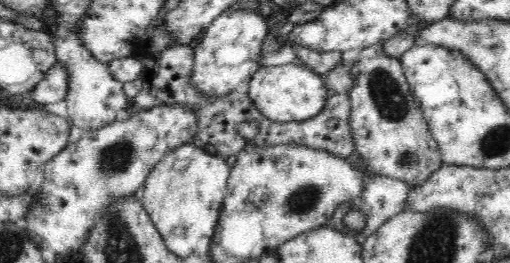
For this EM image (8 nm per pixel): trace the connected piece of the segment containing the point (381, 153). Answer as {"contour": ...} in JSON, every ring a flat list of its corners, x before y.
{"contour":[[374,44,360,50,358,58,353,62,352,88,349,97,352,104,349,123,351,138,354,139,355,153,367,162,378,176,388,176,403,180,409,188,414,188,426,182,443,164,438,143,429,131,428,123,424,120,423,111,414,100,413,92,403,74,400,58,390,58,383,51,384,44]]}

